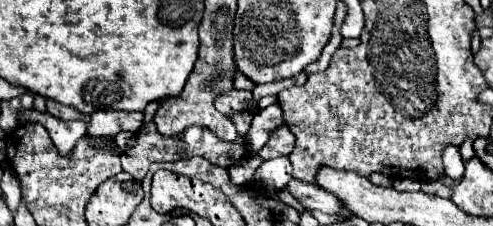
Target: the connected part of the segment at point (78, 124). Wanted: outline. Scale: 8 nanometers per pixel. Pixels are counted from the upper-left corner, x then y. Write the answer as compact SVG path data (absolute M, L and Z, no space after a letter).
M23 109L19 113L19 123L41 123L61 153L69 153L77 139L87 133L85 121L61 121L49 113L39 113L37 109Z

